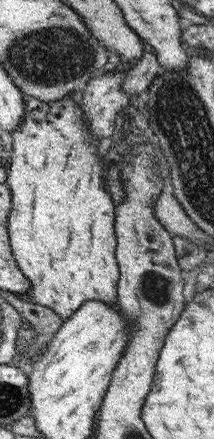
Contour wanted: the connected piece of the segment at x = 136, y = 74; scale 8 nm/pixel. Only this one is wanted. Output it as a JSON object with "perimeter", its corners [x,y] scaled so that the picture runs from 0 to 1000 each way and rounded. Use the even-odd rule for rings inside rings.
{"perimeter":[[[668,96],[673,121],[664,132],[584,164],[579,189],[570,189],[570,210],[589,219],[682,216],[710,182],[738,173],[752,162],[748,141],[720,128],[720,118],[701,105]]]}

